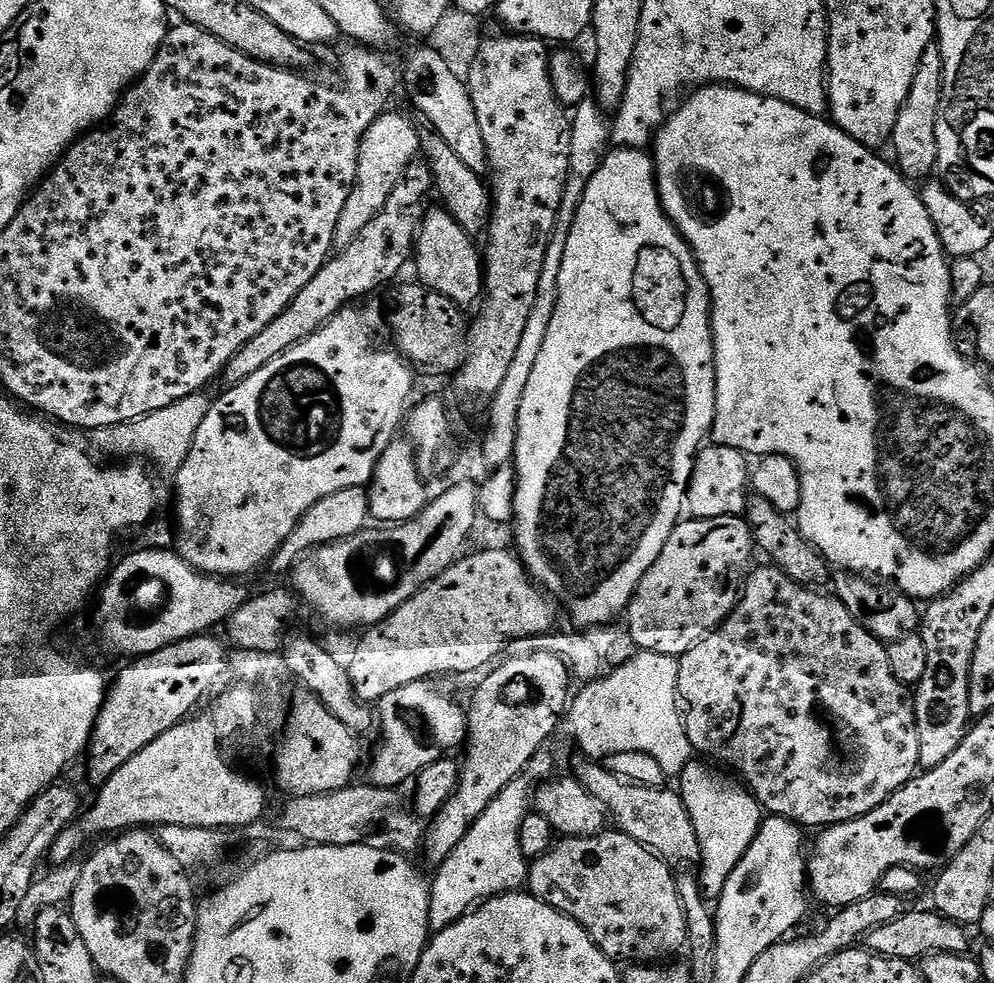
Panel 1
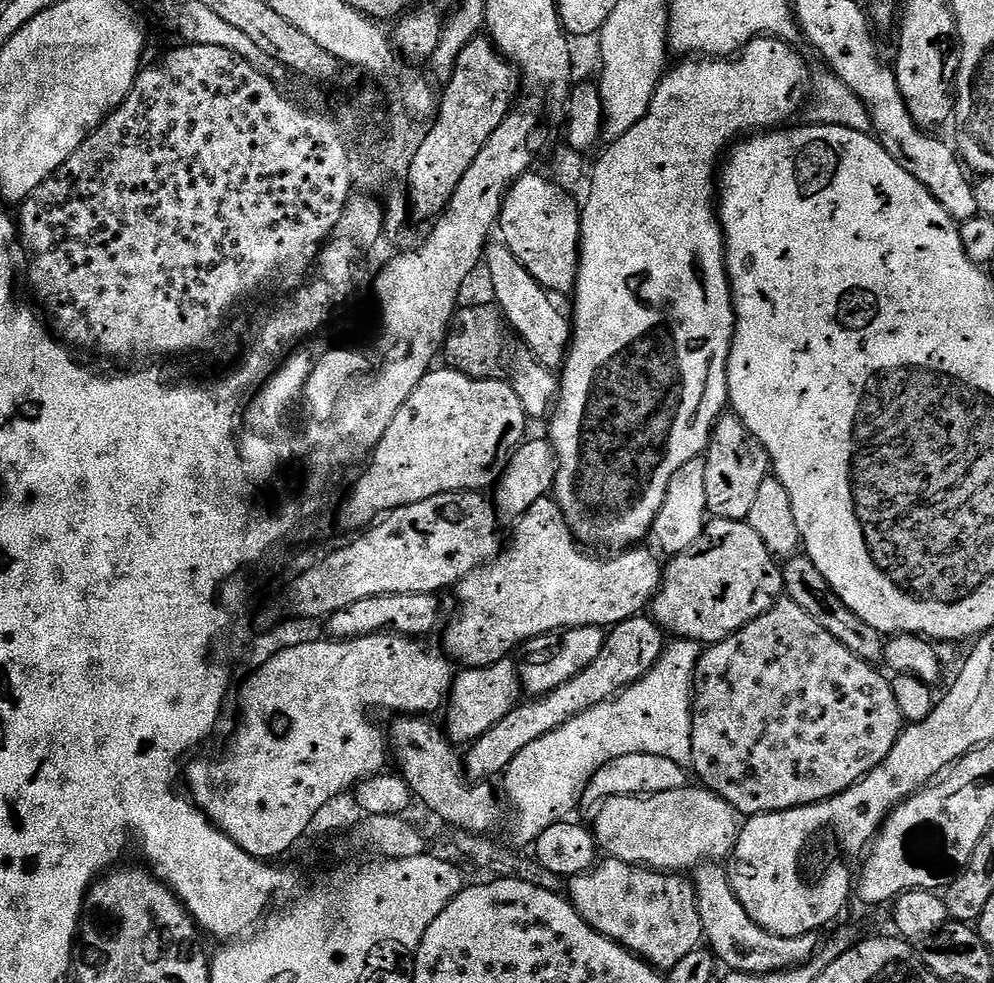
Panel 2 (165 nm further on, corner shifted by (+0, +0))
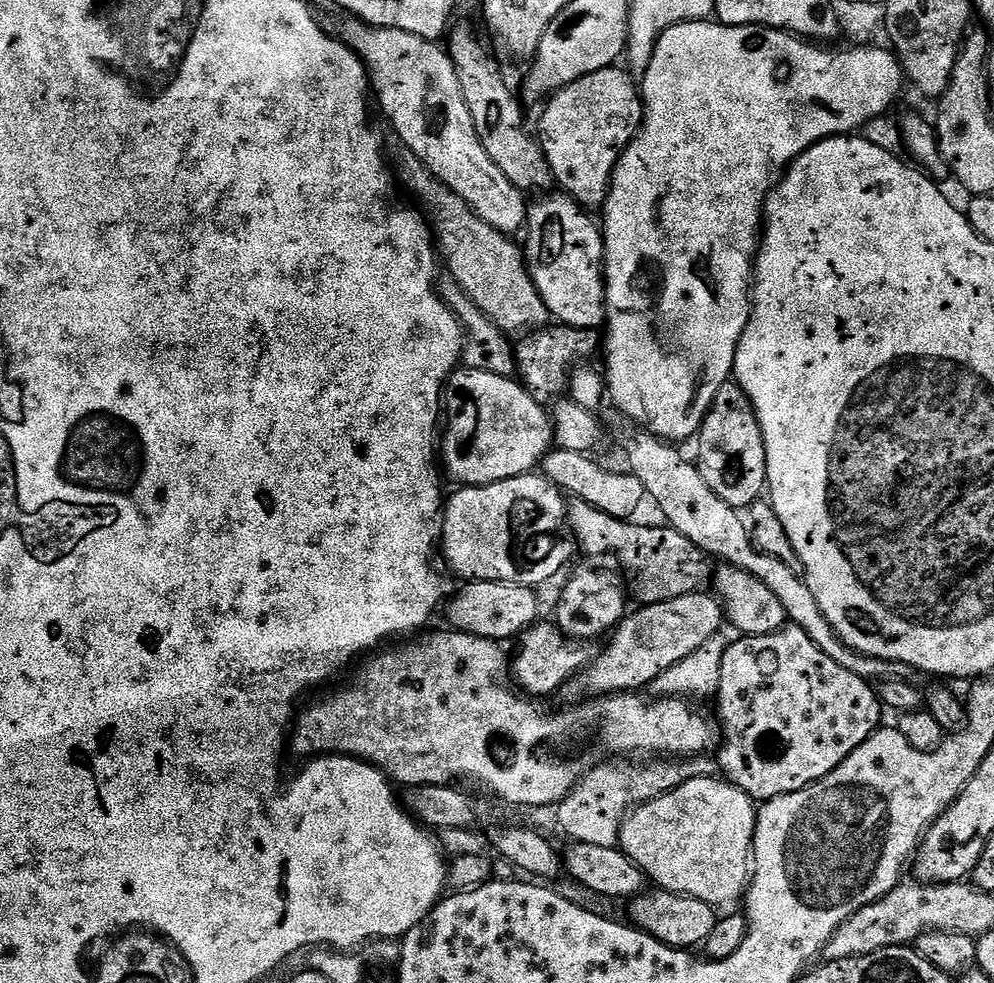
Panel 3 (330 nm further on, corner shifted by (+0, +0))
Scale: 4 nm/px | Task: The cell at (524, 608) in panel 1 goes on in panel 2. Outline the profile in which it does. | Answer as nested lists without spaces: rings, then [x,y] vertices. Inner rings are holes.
[[[551,495],[542,496],[528,510],[522,513],[515,521],[516,529],[512,532],[512,541],[507,541],[506,547],[499,554],[492,557],[488,563],[481,565],[480,568],[473,569],[472,572],[466,574],[459,584],[455,585],[454,593],[458,599],[464,603],[464,613],[449,626],[444,632],[444,648],[443,651],[457,665],[464,668],[485,668],[491,664],[497,664],[500,660],[511,657],[525,642],[534,639],[536,636],[546,636],[549,632],[558,632],[566,628],[581,628],[582,626],[594,626],[605,630],[611,629],[617,624],[626,622],[630,618],[641,615],[651,605],[652,600],[656,596],[657,589],[660,588],[662,579],[662,564],[656,561],[657,553],[645,546],[629,546],[623,550],[617,551],[615,554],[596,554],[600,556],[591,556],[578,543],[574,533],[568,528],[568,523],[564,521],[564,516],[560,512],[560,507],[556,505],[555,499]]]

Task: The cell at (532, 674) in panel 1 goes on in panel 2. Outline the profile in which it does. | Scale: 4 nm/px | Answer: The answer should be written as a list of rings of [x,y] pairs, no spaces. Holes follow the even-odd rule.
[[[582,626],[549,632],[546,636],[536,636],[527,641],[519,653],[520,660],[515,661],[521,689],[532,698],[547,696],[549,692],[578,675],[587,664],[594,662],[598,654],[602,654],[605,635],[605,629]]]

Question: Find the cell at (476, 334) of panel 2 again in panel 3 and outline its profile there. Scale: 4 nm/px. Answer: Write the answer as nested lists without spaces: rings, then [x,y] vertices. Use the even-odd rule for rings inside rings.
[[[548,326],[543,330],[533,330],[519,337],[520,345],[514,348],[516,371],[525,390],[539,404],[551,405],[557,398],[565,395],[569,387],[570,373],[578,361],[588,362],[592,355],[602,348],[602,336],[595,328],[566,328]]]

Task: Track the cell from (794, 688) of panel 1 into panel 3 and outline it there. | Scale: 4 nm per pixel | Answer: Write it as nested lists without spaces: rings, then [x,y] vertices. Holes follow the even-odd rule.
[[[789,623],[774,634],[741,635],[736,639],[740,640],[733,639],[728,645],[726,654],[722,654],[720,685],[714,697],[714,703],[720,707],[718,728],[719,731],[720,728],[724,731],[724,745],[720,748],[720,756],[718,755],[718,768],[727,783],[738,790],[742,790],[754,802],[767,802],[778,798],[782,794],[794,794],[798,790],[809,788],[811,784],[818,783],[822,778],[826,778],[826,774],[838,770],[838,766],[842,766],[842,762],[846,762],[846,758],[850,758],[850,754],[854,754],[854,750],[858,750],[858,746],[862,746],[874,733],[880,731],[882,727],[882,721],[880,721],[882,705],[877,689],[868,680],[859,677],[858,674],[852,674],[845,667],[838,666],[834,659],[824,654],[810,640],[806,630],[800,629],[794,623]]]

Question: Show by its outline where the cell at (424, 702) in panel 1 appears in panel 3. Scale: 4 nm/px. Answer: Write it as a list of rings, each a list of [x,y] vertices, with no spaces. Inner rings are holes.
[[[554,622],[532,624],[518,637],[518,644],[520,653],[513,660],[511,657],[510,676],[516,679],[515,687],[532,698],[548,696],[551,692],[559,693],[564,683],[583,672],[594,659],[594,652],[588,649],[591,647],[587,643],[569,640]]]

